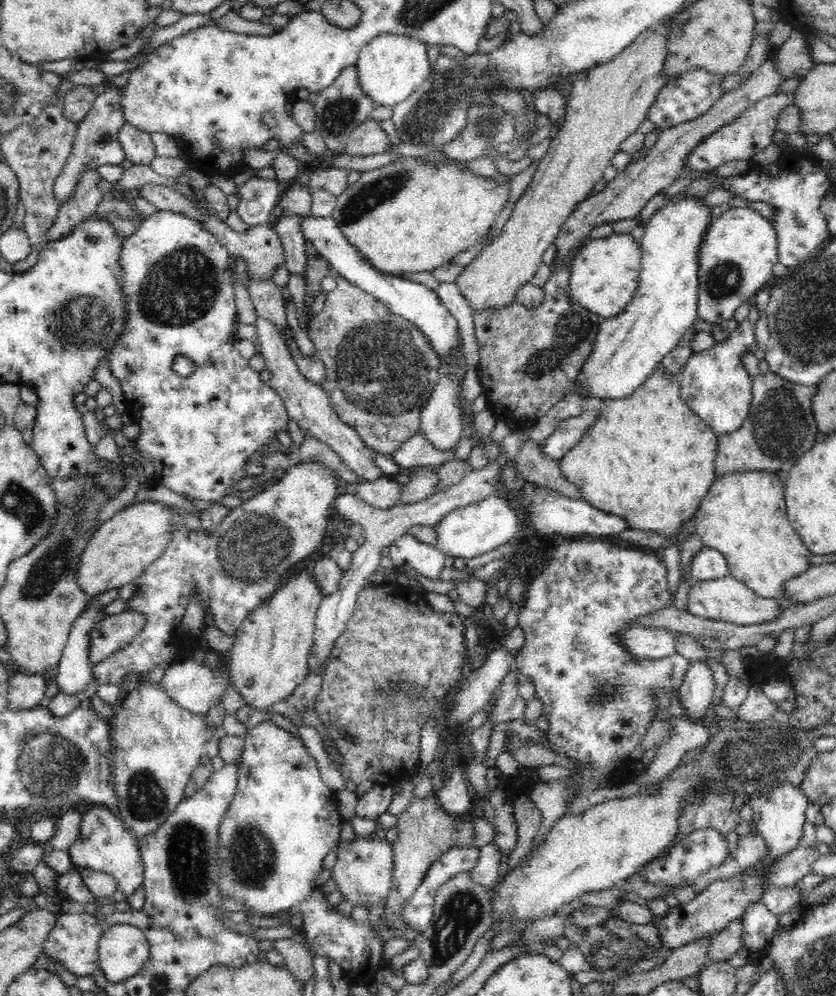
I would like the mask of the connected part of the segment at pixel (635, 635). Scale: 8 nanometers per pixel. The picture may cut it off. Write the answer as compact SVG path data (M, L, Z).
M632 625L619 632L619 641L638 660L642 658L660 660L672 656L676 653L676 637L674 630L642 625Z

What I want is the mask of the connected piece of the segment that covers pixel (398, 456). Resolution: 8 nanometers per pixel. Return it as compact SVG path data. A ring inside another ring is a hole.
M422 430L403 442L396 450L393 460L402 468L430 467L444 465L456 458L456 449L440 451L424 437Z

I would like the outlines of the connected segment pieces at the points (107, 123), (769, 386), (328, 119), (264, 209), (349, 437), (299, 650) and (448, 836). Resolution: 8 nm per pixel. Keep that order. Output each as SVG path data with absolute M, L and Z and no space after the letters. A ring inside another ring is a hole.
M122 77L107 80L104 88L102 87L98 90L98 95L92 105L92 110L86 114L86 118L83 118L82 122L78 125L71 155L68 157L64 165L64 170L60 173L54 185L54 194L60 205L64 204L70 198L70 194L76 192L78 178L86 170L92 170L92 168L97 169L108 163L120 164L127 158L120 141L118 141L118 130L126 122L122 105L120 104L123 84L124 79Z
M760 373L752 380L751 409L740 430L718 438L714 477L740 471L772 471L784 482L790 470L816 440L816 420L812 401L818 385L790 382L776 373Z
M356 66L344 68L340 77L331 86L317 94L313 105L316 115L315 131L324 138L328 149L337 154L345 150L352 130L371 118L372 110L376 106L375 102L362 91Z
M254 177L241 185L236 195L239 199L237 214L240 216L242 221L244 221L244 223L249 227L267 225L271 223L271 214L285 190L283 183L284 182L280 182L276 179L276 177L271 179Z
M257 316L255 327L257 339L261 345L261 355L265 360L265 368L271 372L271 379L268 382L284 401L289 418L299 424L305 436L310 434L328 444L340 456L344 465L354 471L359 478L362 478L362 481L373 482L378 476L384 476L384 473L375 464L373 451L366 446L350 426L342 423L338 415L335 414L329 394L321 387L320 383L313 383L298 371L296 362L292 359L280 331L261 316Z
M312 563L305 564L302 572L284 580L284 584L272 594L270 600L262 602L250 612L234 635L233 647L227 659L232 688L239 692L242 700L252 709L268 711L273 704L287 701L288 696L306 680L308 658L314 646L315 618L324 596L313 577Z
M431 792L424 798L416 797L411 805L397 816L397 837L393 842L393 877L392 886L386 900L386 908L382 917L386 917L394 927L406 929L402 921L404 903L408 903L417 891L418 885L425 878L430 866L444 852L454 847L470 848L472 846L472 817L450 816L438 803L438 797Z

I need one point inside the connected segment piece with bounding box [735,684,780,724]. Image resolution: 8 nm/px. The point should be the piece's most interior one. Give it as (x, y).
(757, 709)

